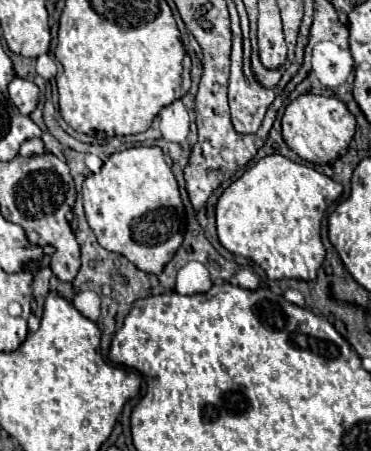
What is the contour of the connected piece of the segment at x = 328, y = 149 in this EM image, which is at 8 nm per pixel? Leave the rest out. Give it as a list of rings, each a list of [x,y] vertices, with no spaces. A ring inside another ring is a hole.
[[[301,94],[295,98],[283,114],[283,140],[285,144],[303,160],[311,164],[331,164],[341,158],[355,134],[355,116],[349,112],[345,102],[337,96],[323,96],[323,94]]]

